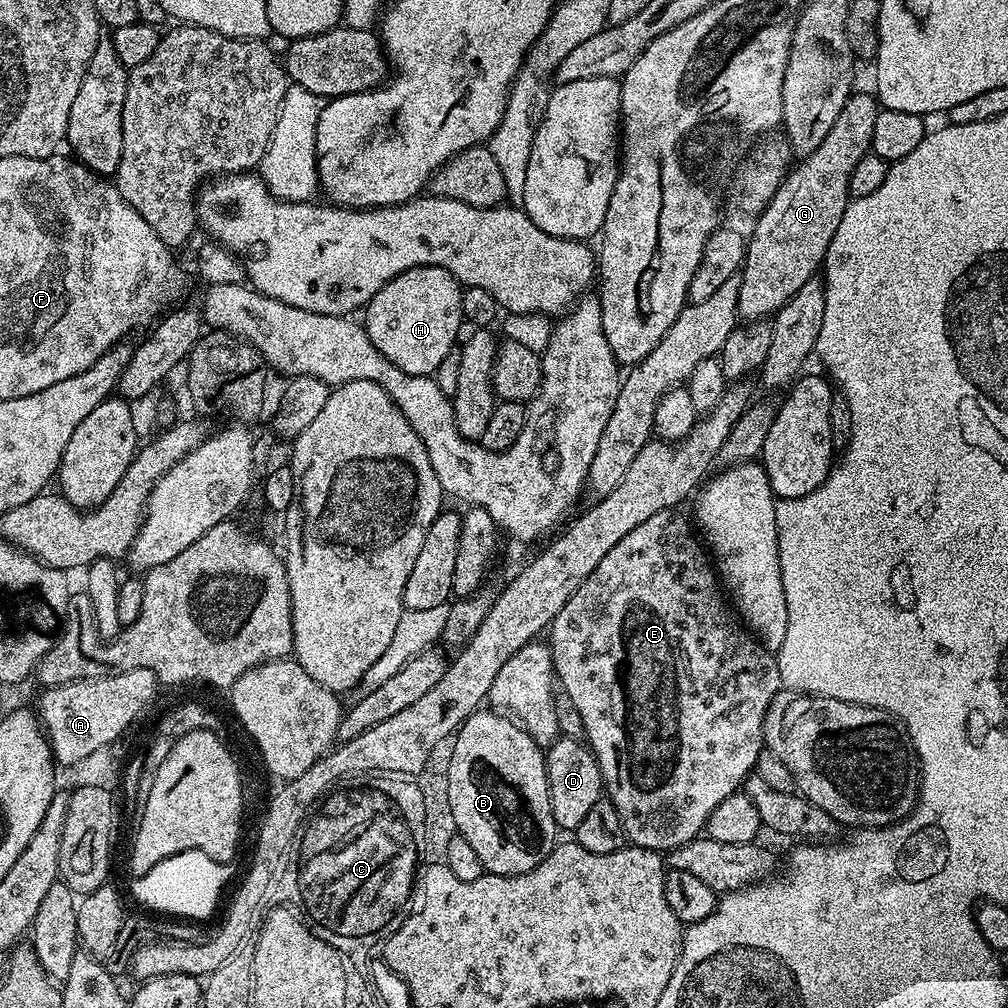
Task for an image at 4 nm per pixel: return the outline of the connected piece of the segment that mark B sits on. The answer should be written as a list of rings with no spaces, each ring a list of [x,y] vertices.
[[[477,710],[460,725],[455,733],[452,744],[452,757],[448,760],[448,796],[446,803],[450,806],[450,810],[454,814],[454,822],[459,835],[466,838],[466,842],[470,842],[470,846],[474,846],[474,851],[478,854],[478,859],[482,861],[485,873],[494,876],[517,876],[523,872],[534,870],[534,866],[538,866],[544,861],[552,849],[558,843],[558,829],[554,822],[554,814],[550,810],[550,790],[548,789],[548,765],[546,763],[545,753],[539,744],[534,742],[534,738],[530,738],[530,734],[515,719],[509,718],[507,715],[501,714],[499,711],[484,712],[485,710]]]

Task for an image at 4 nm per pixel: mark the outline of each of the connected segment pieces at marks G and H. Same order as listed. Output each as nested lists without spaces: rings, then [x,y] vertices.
[[[853,91],[846,106],[842,106],[838,118],[834,118],[834,126],[830,126],[830,134],[826,134],[822,146],[818,146],[814,154],[803,157],[789,171],[778,186],[774,198],[770,198],[770,202],[755,217],[756,225],[752,228],[752,236],[750,232],[747,237],[744,262],[738,273],[740,294],[736,315],[741,321],[775,316],[779,308],[786,306],[786,302],[790,302],[790,298],[794,298],[794,294],[798,294],[798,290],[802,290],[802,286],[806,286],[806,282],[821,271],[830,238],[834,238],[834,230],[838,230],[838,222],[842,222],[842,214],[850,199],[850,174],[854,171],[854,166],[858,166],[858,162],[862,162],[862,158],[872,150],[878,100],[871,91],[868,92]]]
[[[418,266],[398,274],[363,309],[362,326],[368,331],[370,342],[378,346],[398,370],[406,370],[406,374],[411,376],[432,376],[433,372],[438,370],[442,363],[442,358],[450,352],[451,348],[458,344],[456,335],[460,332],[460,324],[465,323],[462,314],[462,285],[458,283],[453,276],[442,266]]]

